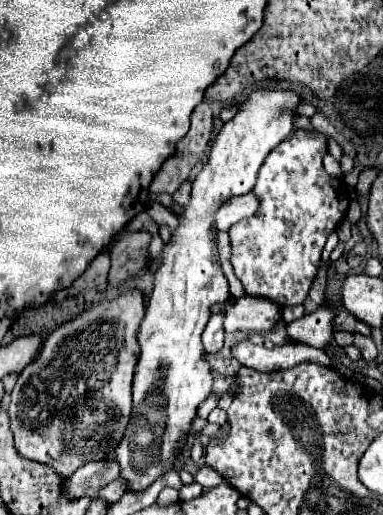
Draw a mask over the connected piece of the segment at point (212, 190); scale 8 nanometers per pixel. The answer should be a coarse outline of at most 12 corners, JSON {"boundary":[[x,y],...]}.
{"boundary":[[258,89],[210,143],[138,331],[128,489],[180,455],[228,299],[212,215],[246,195],[304,99]]}

